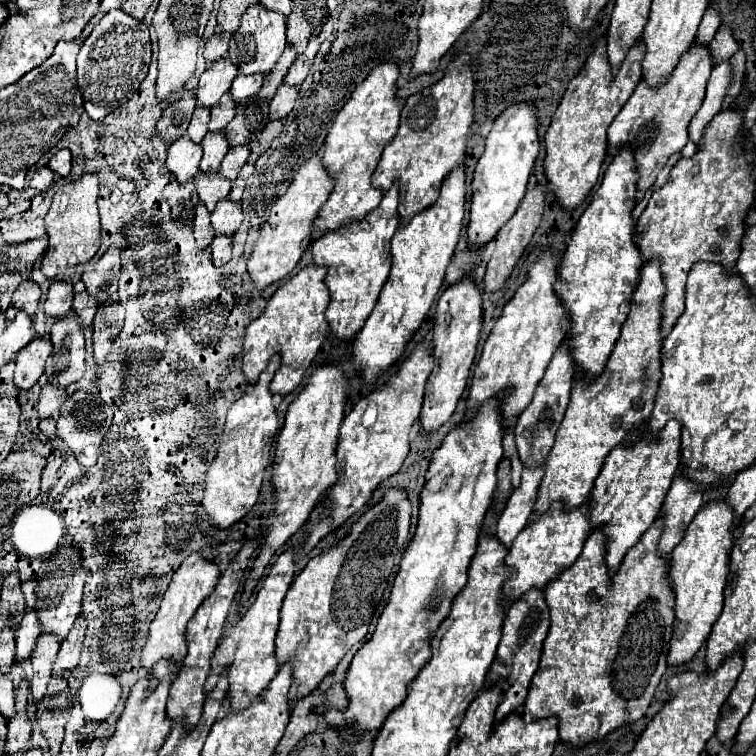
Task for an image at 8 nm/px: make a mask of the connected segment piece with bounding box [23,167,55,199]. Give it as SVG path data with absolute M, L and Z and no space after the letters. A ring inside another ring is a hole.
M47 167L39 169L39 171L33 175L29 187L23 189L23 197L25 197L25 199L31 199L31 197L35 197L37 193L45 193L45 191L49 191L51 185L53 185L53 177L55 177L55 175L53 175Z

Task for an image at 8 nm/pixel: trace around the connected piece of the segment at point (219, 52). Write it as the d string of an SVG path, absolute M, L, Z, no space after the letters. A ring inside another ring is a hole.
M217 31L205 45L205 61L207 63L213 63L213 61L219 61L219 59L225 59L227 57L227 49L229 49L229 33L221 33Z

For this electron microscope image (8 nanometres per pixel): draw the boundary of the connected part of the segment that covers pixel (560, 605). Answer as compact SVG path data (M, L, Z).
M657 517L639 543L625 553L617 573L611 575L605 563L607 537L595 529L585 541L577 561L549 581L545 599L551 609L551 629L523 705L523 719L527 723L555 715L559 719L561 741L581 747L645 715L653 693L667 671L669 641L675 625L675 593L669 581L669 559L661 561L661 557L657 557L657 537L661 537L661 517Z

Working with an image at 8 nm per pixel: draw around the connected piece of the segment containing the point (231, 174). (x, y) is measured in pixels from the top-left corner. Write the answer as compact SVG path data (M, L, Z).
M237 145L233 149L229 149L229 153L225 155L223 163L221 163L221 177L233 181L237 177L237 173L241 171L241 167L247 163L247 157L249 157L249 147L247 145Z

